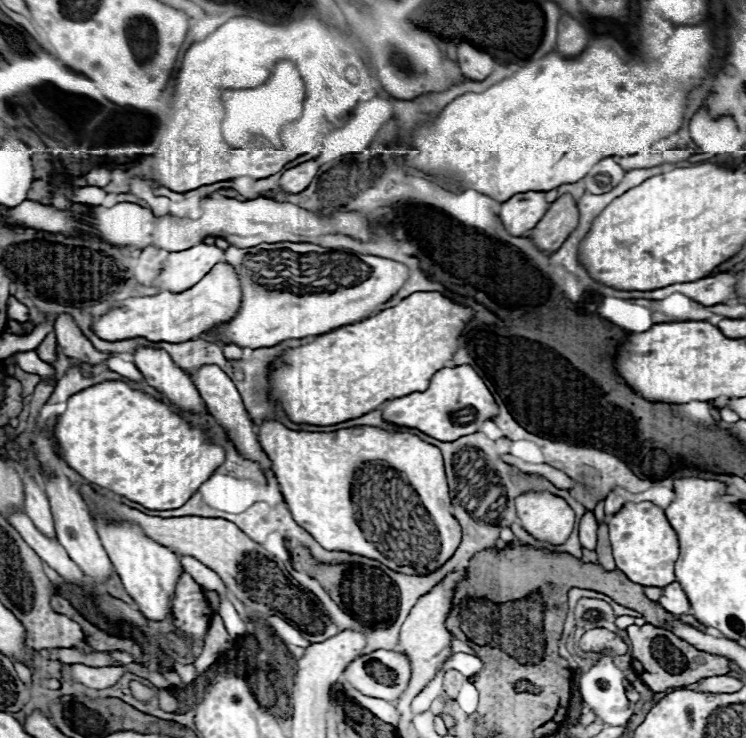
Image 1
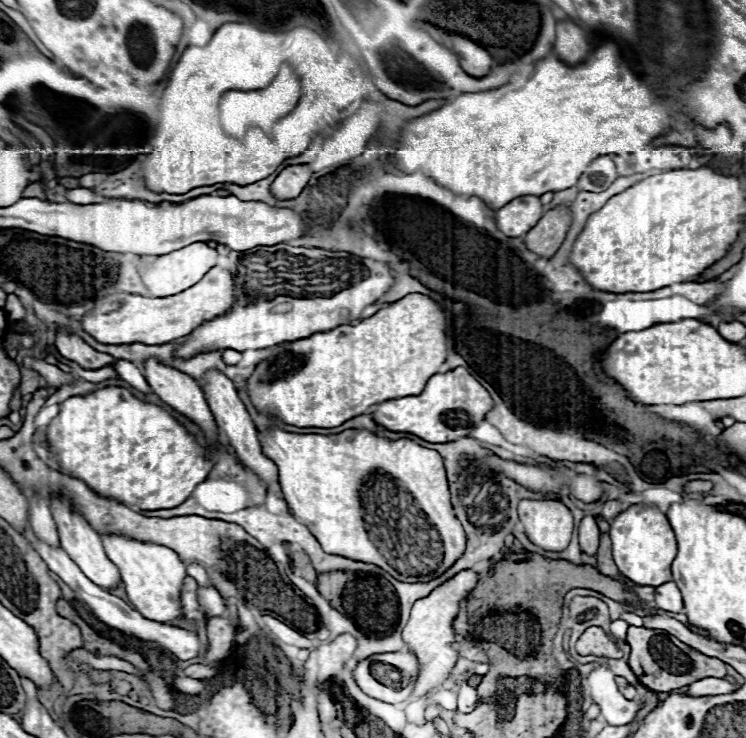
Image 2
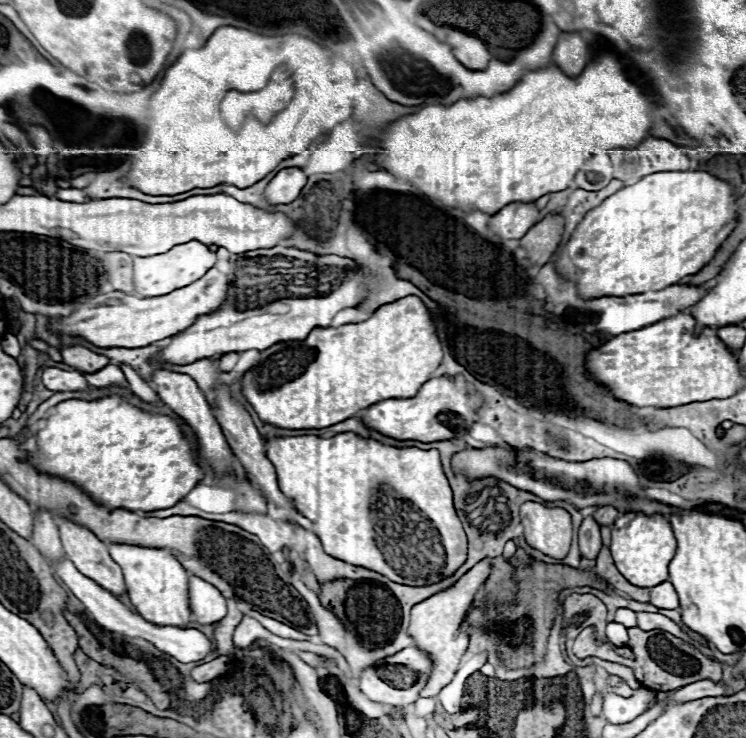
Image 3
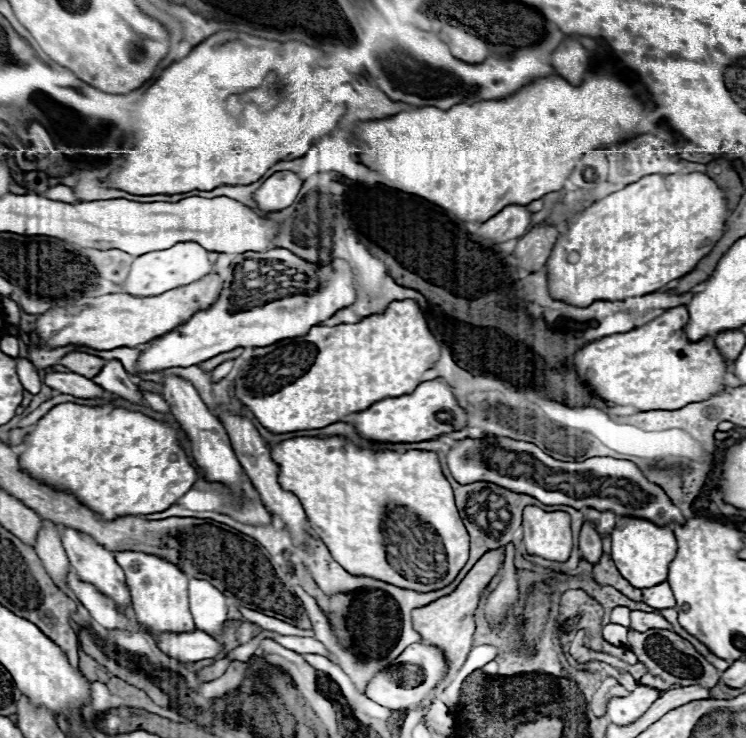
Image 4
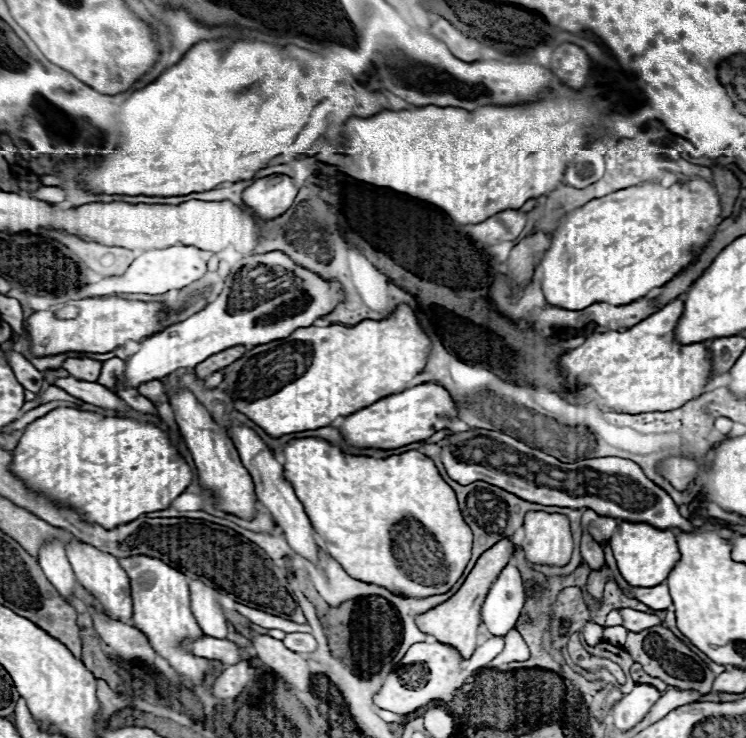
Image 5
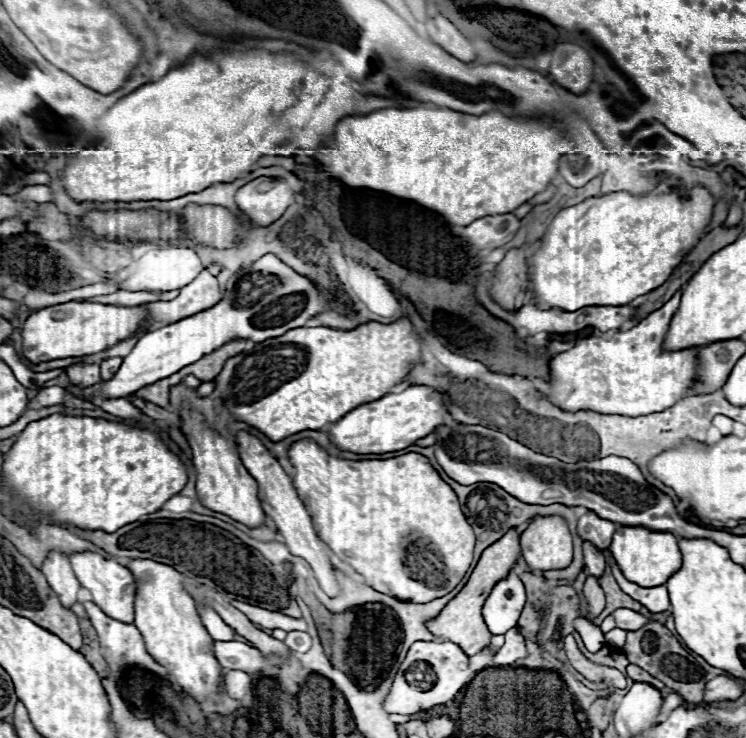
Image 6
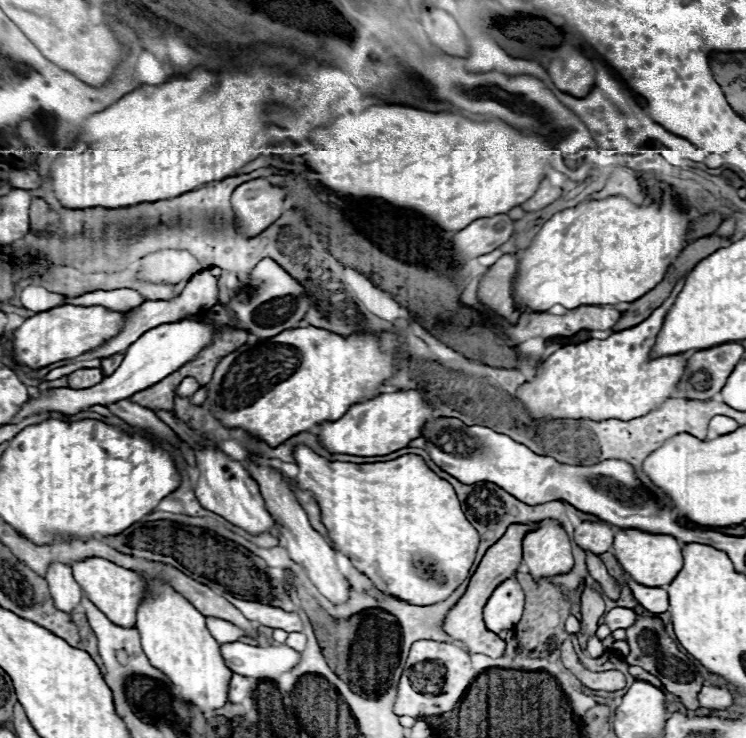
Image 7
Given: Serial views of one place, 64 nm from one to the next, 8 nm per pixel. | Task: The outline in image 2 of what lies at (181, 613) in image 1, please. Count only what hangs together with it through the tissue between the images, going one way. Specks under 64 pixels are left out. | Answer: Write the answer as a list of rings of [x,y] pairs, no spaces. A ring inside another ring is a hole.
[[[190,576],[184,580],[184,586],[182,586],[182,610],[184,610],[184,620],[202,624],[204,614],[196,602],[196,580]]]

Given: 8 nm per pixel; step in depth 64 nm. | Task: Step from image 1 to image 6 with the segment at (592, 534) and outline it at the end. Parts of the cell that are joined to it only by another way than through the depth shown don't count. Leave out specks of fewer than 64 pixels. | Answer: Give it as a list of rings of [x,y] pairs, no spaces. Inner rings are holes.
[[[588,542],[584,544],[584,562],[586,562],[586,570],[588,570],[590,576],[598,576],[600,578],[604,574],[604,568],[606,568],[604,556],[602,556],[602,552],[598,548],[594,548]]]

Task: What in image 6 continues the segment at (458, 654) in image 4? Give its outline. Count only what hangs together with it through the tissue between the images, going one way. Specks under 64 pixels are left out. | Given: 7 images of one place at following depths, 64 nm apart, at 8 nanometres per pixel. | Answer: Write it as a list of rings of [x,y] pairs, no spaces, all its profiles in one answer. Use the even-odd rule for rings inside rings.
[[[510,528],[510,532],[506,532],[506,536],[502,536],[502,540],[498,540],[490,548],[486,548],[486,552],[482,554],[482,560],[476,564],[476,568],[474,568],[470,580],[466,582],[466,586],[462,588],[462,592],[454,600],[450,600],[450,604],[434,620],[430,620],[426,624],[434,636],[442,636],[444,640],[458,644],[468,656],[474,656],[474,654],[482,652],[486,646],[490,646],[492,634],[482,620],[482,604],[484,604],[486,596],[490,594],[490,588],[494,588],[494,584],[498,580],[502,580],[502,576],[508,576],[508,572],[514,568],[514,564],[520,556],[518,536],[520,536],[518,528]]]

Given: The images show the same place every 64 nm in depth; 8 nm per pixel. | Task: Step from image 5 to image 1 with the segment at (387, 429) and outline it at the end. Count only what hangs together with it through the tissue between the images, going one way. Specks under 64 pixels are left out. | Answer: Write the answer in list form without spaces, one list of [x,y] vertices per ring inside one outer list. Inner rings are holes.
[[[456,366],[456,368],[444,368],[438,370],[432,380],[428,390],[424,392],[412,392],[402,398],[388,400],[386,404],[378,406],[382,412],[382,418],[394,426],[406,426],[406,428],[416,428],[422,434],[436,438],[440,442],[454,442],[462,436],[478,432],[478,426],[492,416],[498,414],[498,406],[494,402],[494,396],[482,382],[482,378],[468,366]]]

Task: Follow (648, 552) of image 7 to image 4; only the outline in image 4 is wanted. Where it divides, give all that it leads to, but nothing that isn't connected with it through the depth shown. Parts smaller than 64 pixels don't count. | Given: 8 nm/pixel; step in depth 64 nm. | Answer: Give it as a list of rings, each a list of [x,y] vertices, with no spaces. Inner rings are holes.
[[[618,518],[616,528],[612,530],[612,560],[620,574],[634,588],[652,588],[656,584],[666,582],[668,566],[676,556],[676,538],[668,526],[656,526],[648,520],[634,518]]]

